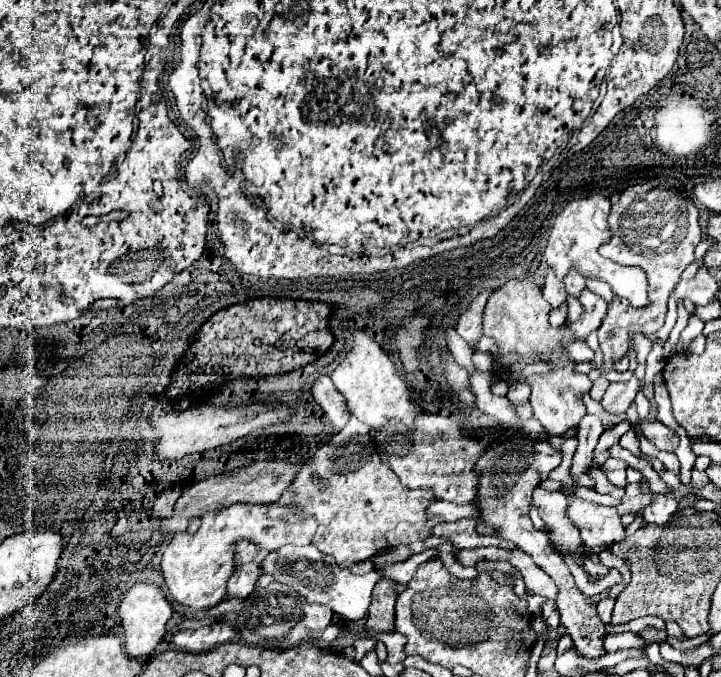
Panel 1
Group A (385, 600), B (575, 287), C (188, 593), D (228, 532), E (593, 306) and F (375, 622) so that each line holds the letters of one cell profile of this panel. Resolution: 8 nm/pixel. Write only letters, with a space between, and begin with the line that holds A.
A F
B
C D
E

